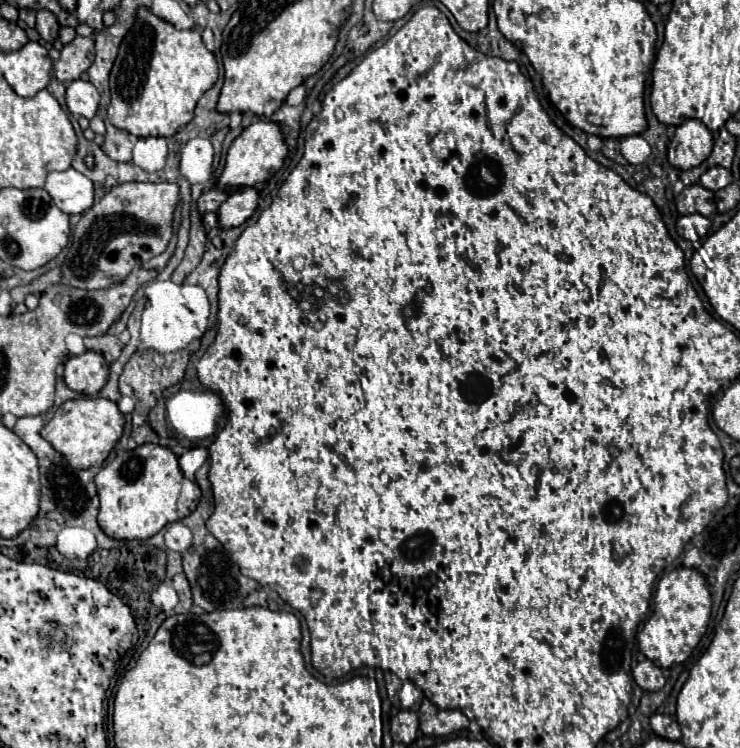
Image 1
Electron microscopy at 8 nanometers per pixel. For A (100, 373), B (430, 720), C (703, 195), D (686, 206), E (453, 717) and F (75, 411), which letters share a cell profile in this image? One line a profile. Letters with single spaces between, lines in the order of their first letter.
A
B E
C D
F

